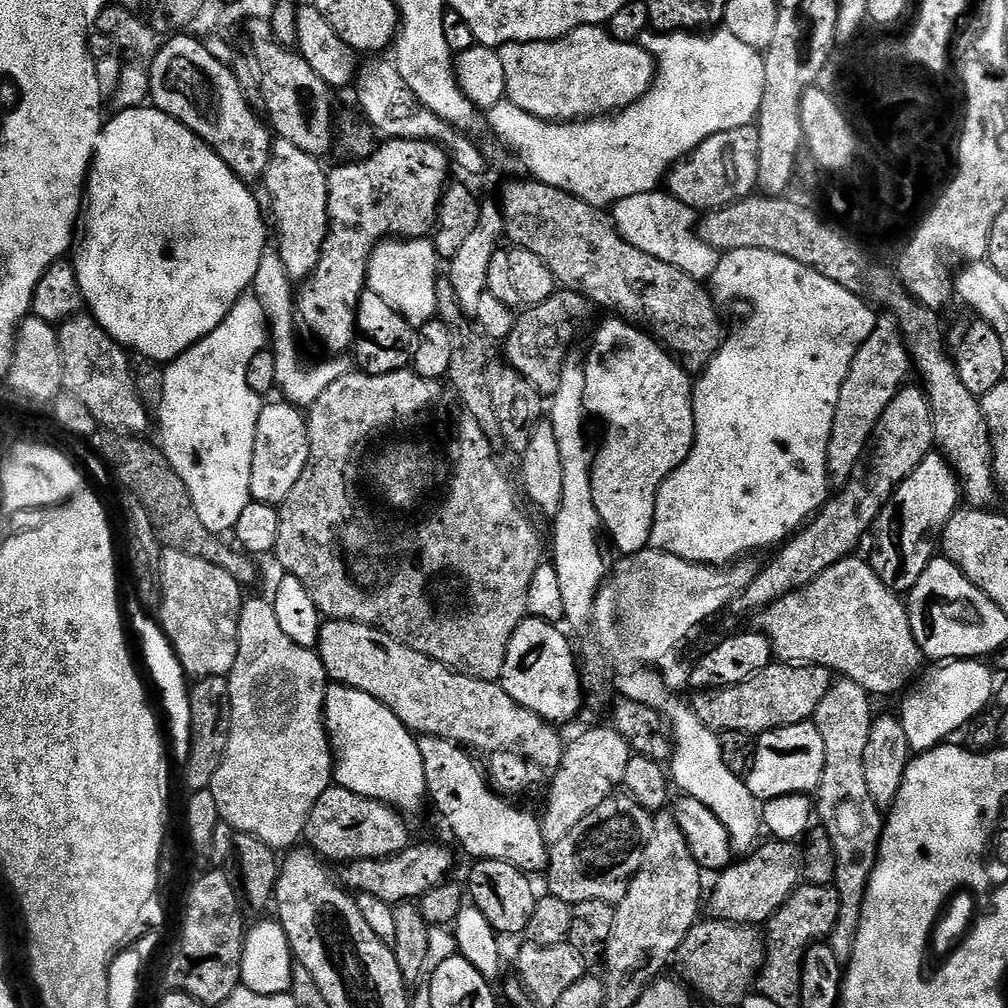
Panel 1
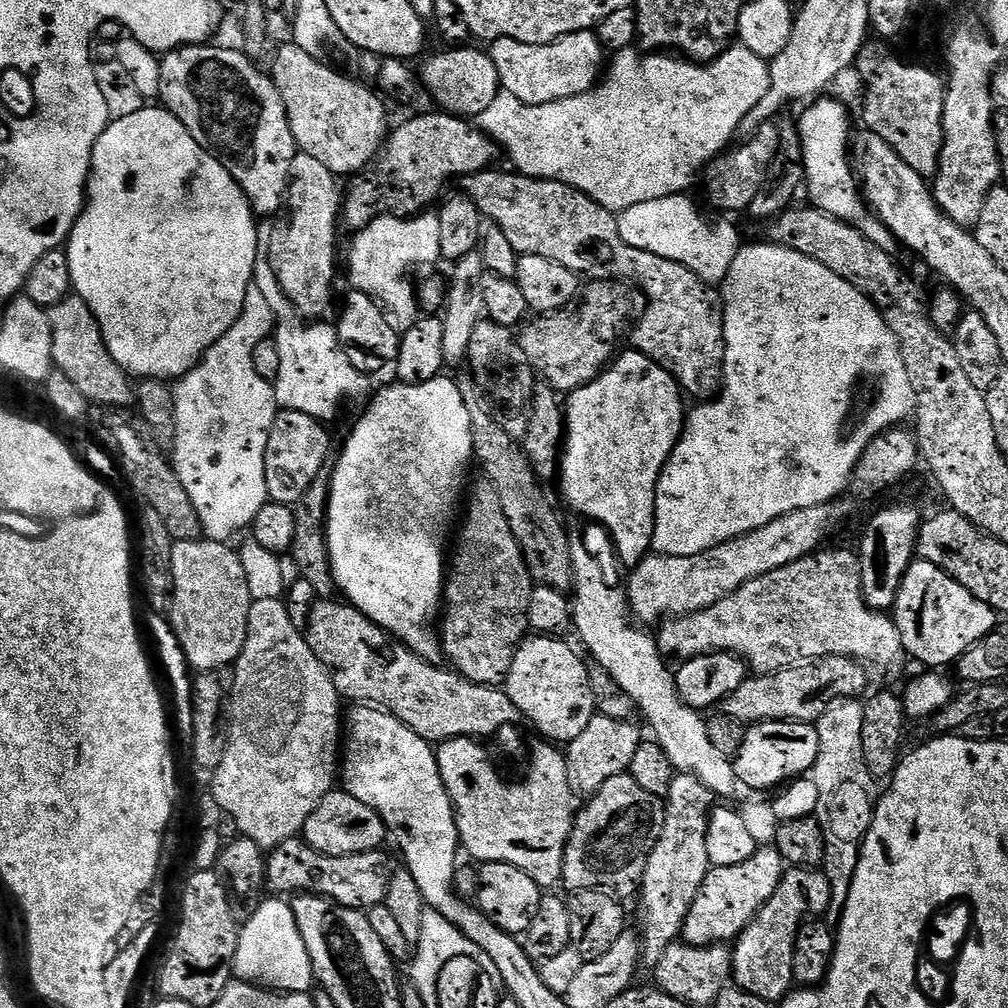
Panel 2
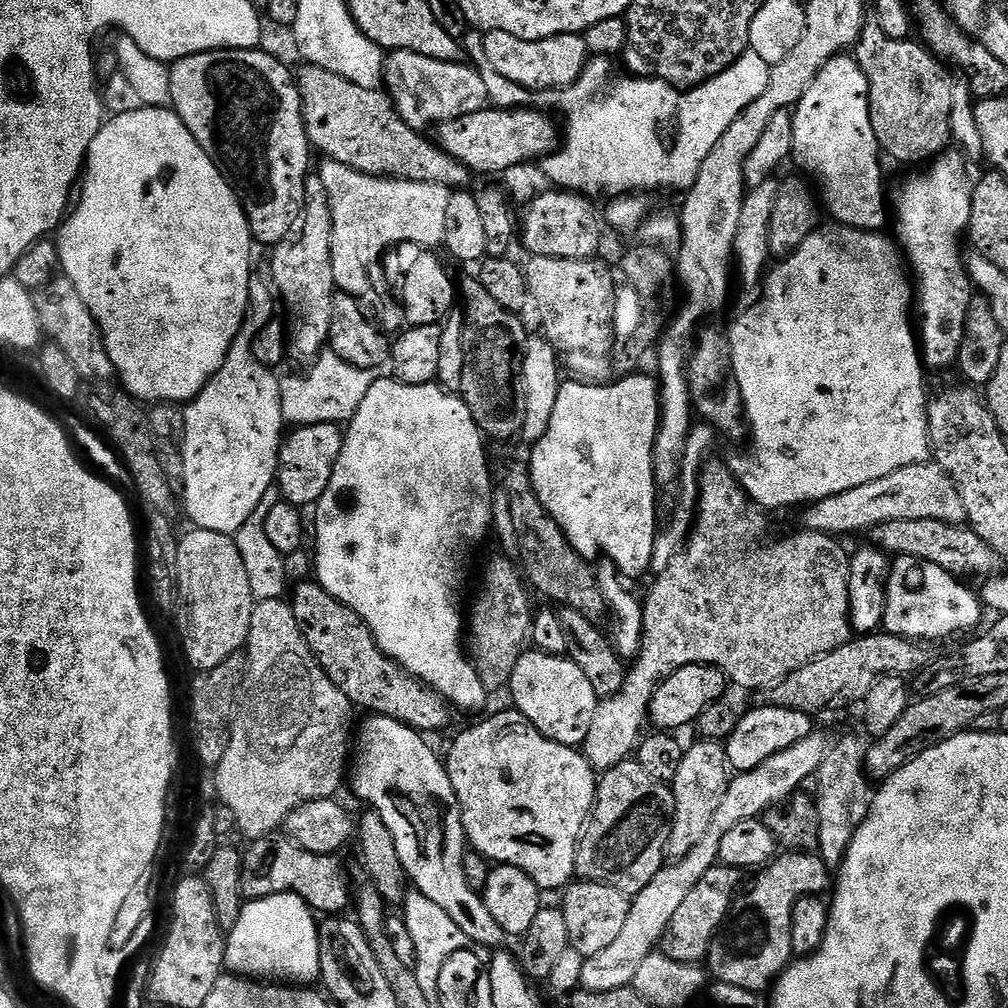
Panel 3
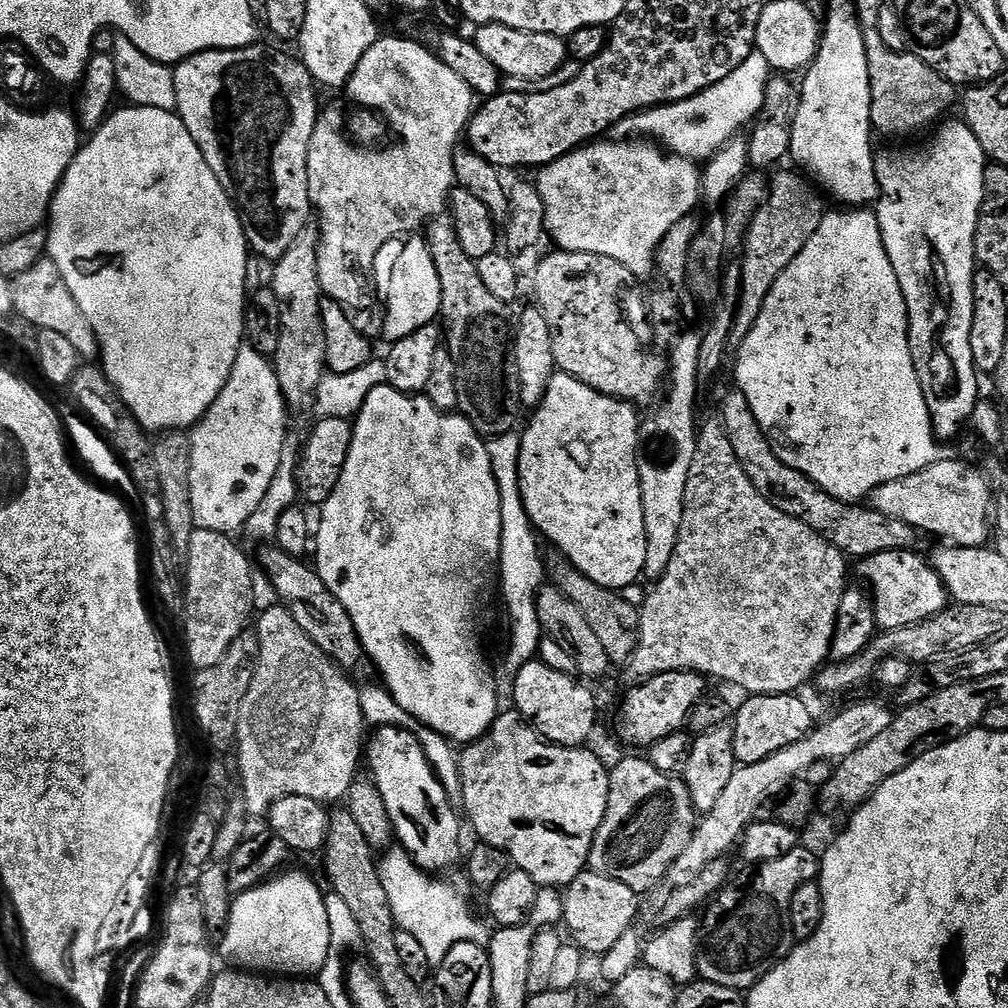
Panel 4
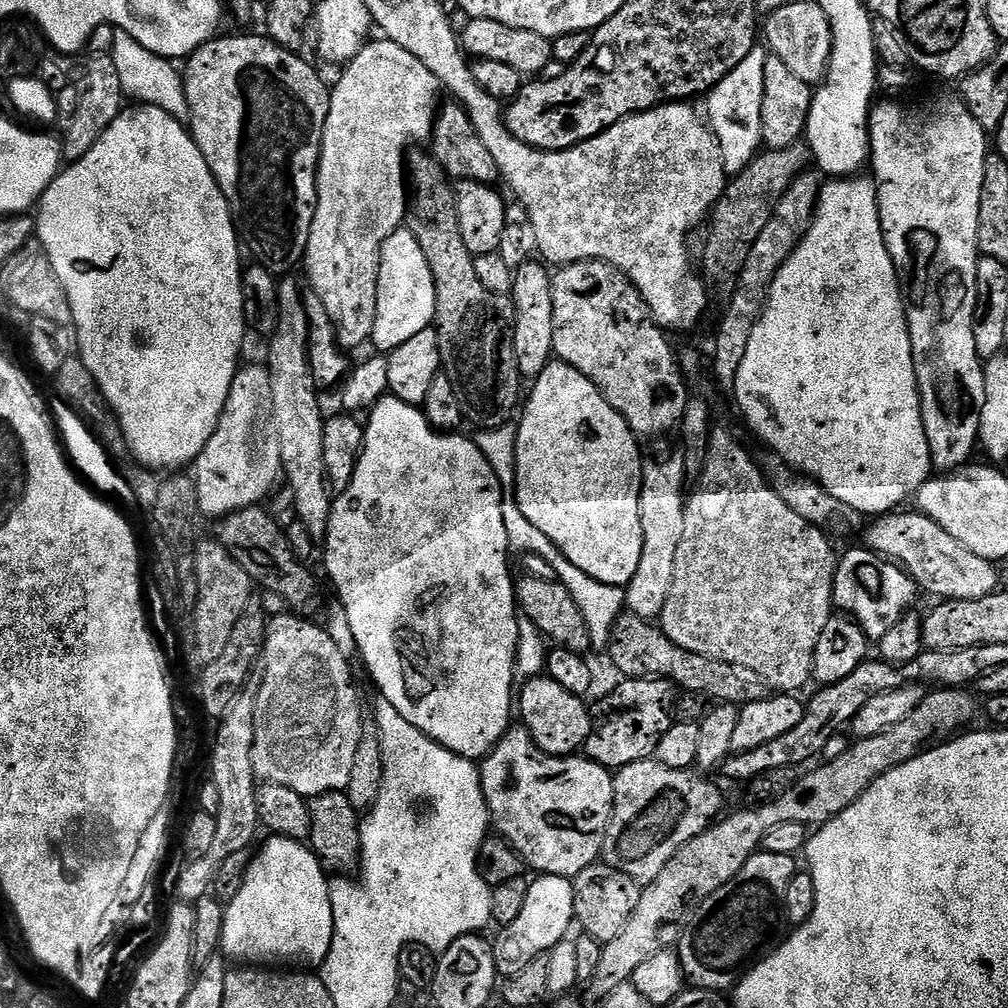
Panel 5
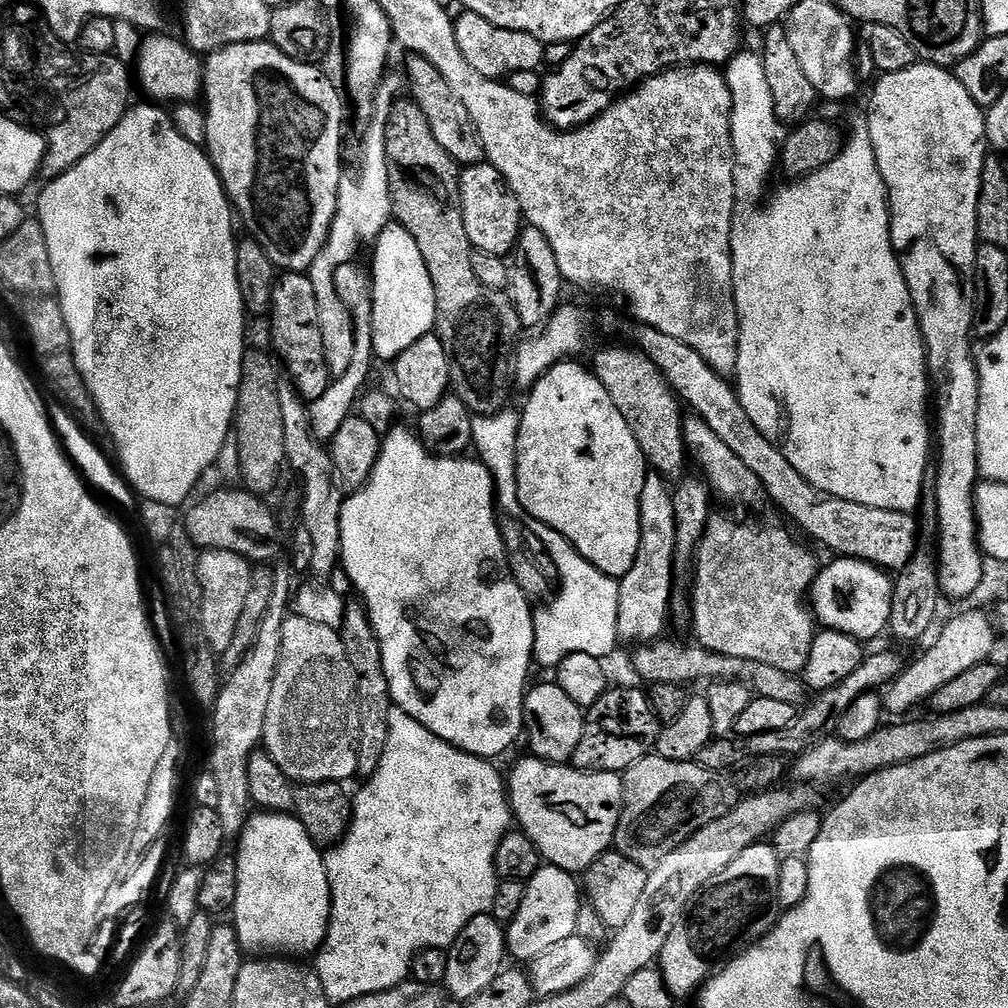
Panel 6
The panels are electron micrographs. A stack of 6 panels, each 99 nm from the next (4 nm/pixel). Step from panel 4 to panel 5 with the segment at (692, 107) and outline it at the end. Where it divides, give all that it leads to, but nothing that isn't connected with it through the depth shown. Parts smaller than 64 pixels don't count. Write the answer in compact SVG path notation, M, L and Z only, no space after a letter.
M757 46L707 93L708 112L706 120L712 132L718 138L722 150L722 162L729 177L736 177L761 151L762 138L762 66L766 66L769 53Z

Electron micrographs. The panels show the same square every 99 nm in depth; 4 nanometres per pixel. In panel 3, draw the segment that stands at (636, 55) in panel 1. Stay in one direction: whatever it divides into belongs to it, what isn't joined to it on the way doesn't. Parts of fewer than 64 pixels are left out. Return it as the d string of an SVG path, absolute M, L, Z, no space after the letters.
M489 32L483 39L487 67L502 74L502 78L510 78L510 82L529 88L532 92L544 92L548 88L569 88L580 77L590 59L585 37L580 34L551 36L545 40L523 40L514 38L514 34Z

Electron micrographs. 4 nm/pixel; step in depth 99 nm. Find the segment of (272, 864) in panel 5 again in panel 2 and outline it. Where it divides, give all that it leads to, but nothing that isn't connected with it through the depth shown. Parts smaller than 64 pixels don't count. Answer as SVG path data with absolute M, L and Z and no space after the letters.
M268 898L272 900L264 900L256 909L252 912L252 917L248 921L243 921L242 927L239 929L238 935L236 937L236 953L232 959L232 970L235 979L240 982L247 982L257 986L263 986L269 990L275 990L281 994L285 992L303 992L307 993L309 991L308 987L313 987L314 977L312 975L312 963L310 962L310 954L306 950L306 942L302 942L302 934L298 930L298 922L296 921L296 916L292 913L291 903L284 898Z

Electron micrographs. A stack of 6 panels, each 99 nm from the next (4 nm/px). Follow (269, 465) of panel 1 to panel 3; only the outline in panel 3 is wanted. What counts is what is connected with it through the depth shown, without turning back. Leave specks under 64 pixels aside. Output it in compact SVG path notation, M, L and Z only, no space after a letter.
M339 423L293 427L281 443L280 467L276 469L275 483L279 485L281 497L297 506L315 505L326 494L326 486L330 486L343 445L344 432Z

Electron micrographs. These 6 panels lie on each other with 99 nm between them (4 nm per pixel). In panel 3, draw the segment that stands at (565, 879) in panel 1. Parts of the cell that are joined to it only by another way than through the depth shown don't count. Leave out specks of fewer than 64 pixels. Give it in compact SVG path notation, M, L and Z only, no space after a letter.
M634 758L623 760L618 766L607 769L599 777L596 786L596 804L576 845L576 876L582 880L609 884L614 890L622 890L630 898L649 886L651 879L664 868L668 839L675 814L675 796L671 787L660 780L650 778L646 770Z

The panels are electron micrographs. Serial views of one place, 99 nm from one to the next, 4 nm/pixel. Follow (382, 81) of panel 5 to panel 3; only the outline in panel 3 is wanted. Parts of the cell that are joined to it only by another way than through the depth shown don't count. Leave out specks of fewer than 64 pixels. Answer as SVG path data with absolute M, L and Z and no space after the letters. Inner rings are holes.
M394 52L385 59L382 84L402 119L411 128L428 130L424 128L474 114L489 103L483 75L464 63L442 62L413 52ZM327 158L319 162L321 164L318 175L322 186L328 191L328 205L332 211L332 265L336 287L343 295L359 300L364 313L381 332L399 333L406 324L404 309L394 299L393 293L392 296L388 293L380 259L383 258L384 251L395 244L420 244L423 240L443 241L446 230L446 205L450 203L452 192L441 184L368 176L364 172L342 166L342 162Z

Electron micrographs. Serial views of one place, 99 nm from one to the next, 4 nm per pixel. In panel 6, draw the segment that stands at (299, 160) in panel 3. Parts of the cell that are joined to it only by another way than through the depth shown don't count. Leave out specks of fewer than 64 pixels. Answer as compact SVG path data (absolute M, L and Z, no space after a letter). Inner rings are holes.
M259 40L258 42L246 42L245 44L235 44L234 46L228 46L226 48L221 48L218 52L213 52L203 61L204 65L204 90L202 93L202 100L208 106L203 109L206 122L206 151L208 156L212 159L212 165L216 167L216 173L220 176L220 181L224 183L224 193L228 195L228 199L235 212L241 215L242 222L244 223L247 235L251 239L255 240L257 244L260 244L268 252L268 257L270 262L277 268L281 273L285 272L303 272L307 273L312 267L314 258L318 258L321 246L324 245L325 240L328 239L328 230L332 227L332 219L336 213L336 199L338 198L338 190L340 189L340 178L342 175L342 167L340 168L340 147L344 144L344 102L346 104L345 97L342 95L340 97L340 92L323 76L319 71L321 70L317 65L314 64L303 64L300 60L295 60L290 58L289 55L285 54L276 44L271 42L265 42ZM296 176L300 180L304 180L304 196L308 199L308 216L296 216Z

